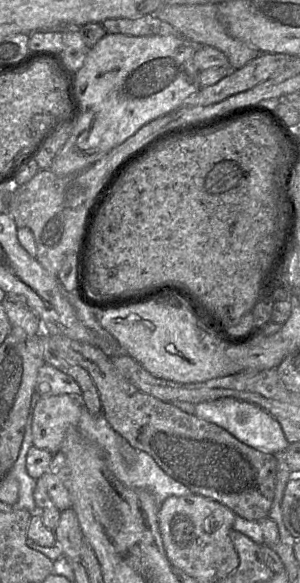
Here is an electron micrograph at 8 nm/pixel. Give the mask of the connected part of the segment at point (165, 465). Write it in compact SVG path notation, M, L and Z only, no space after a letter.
M53 335L51 340L61 357L89 373L100 396L101 414L135 450L148 453L168 476L182 483L192 493L228 507L236 516L256 522L268 518L276 489L277 459L274 454L252 448L216 424L141 392L115 369L110 357L100 348L63 335Z

